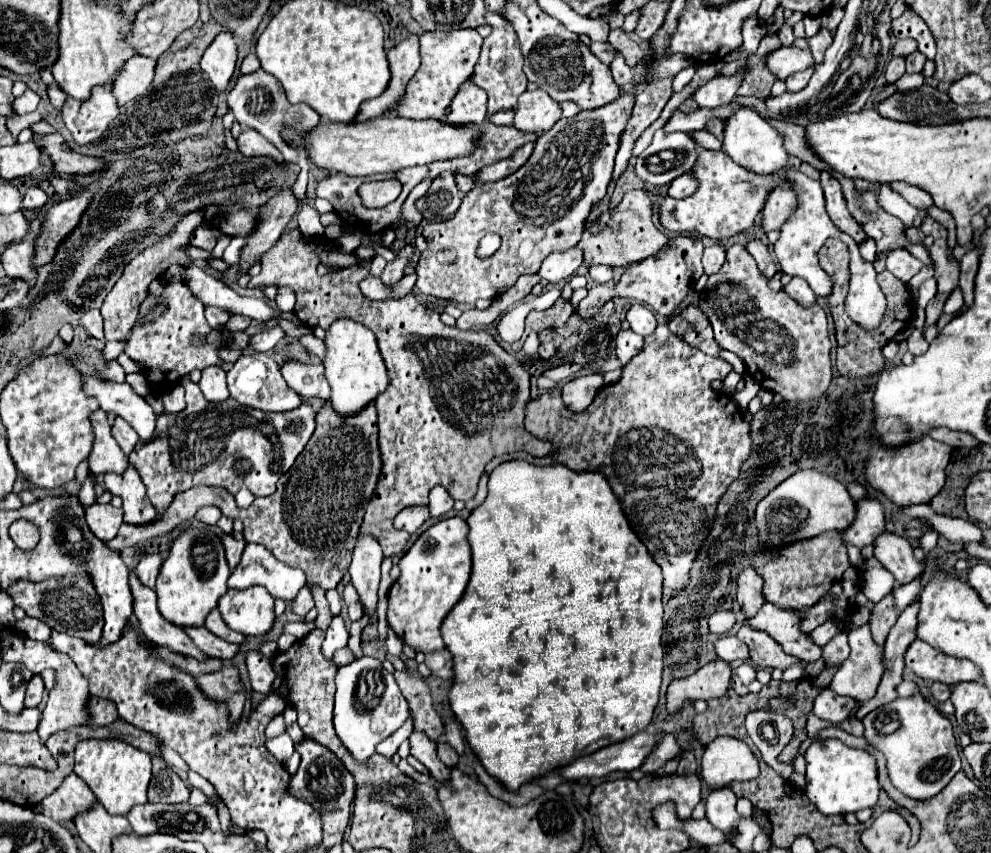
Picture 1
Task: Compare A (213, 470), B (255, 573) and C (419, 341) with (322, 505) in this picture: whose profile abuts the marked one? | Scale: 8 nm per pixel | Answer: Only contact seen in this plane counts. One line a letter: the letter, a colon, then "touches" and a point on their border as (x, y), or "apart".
A: touches (292, 464)
B: touches (280, 560)
C: touches (374, 490)

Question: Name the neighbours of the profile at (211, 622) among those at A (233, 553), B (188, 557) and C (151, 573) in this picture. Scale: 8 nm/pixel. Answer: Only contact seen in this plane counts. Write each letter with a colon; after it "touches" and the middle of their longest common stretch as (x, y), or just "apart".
A: apart
B: touches (208, 614)
C: apart

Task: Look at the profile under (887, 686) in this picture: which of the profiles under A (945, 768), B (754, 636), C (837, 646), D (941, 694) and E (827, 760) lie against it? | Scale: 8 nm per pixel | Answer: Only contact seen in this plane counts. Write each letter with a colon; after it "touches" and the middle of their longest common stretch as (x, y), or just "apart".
A: touches (879, 707)
B: apart
C: apart
D: apart
E: apart

